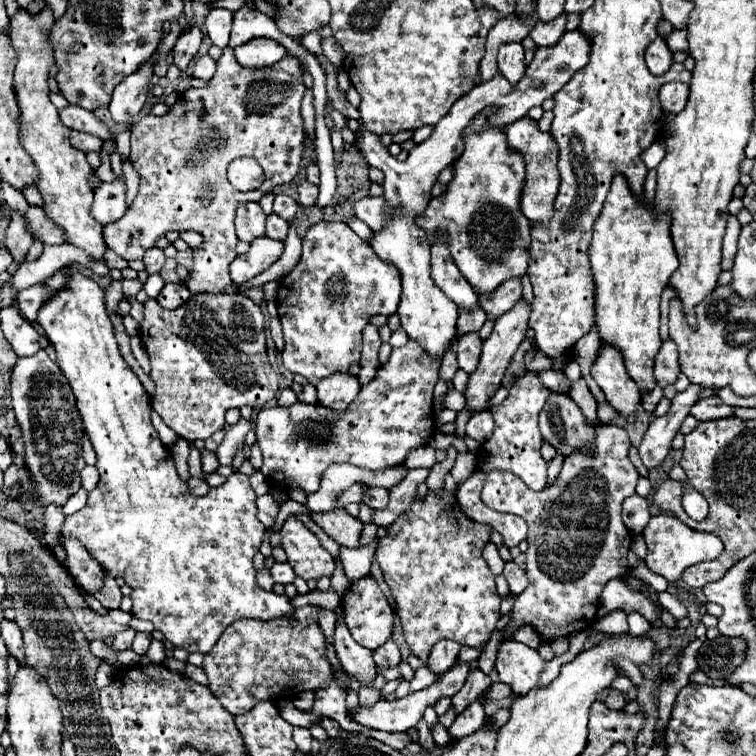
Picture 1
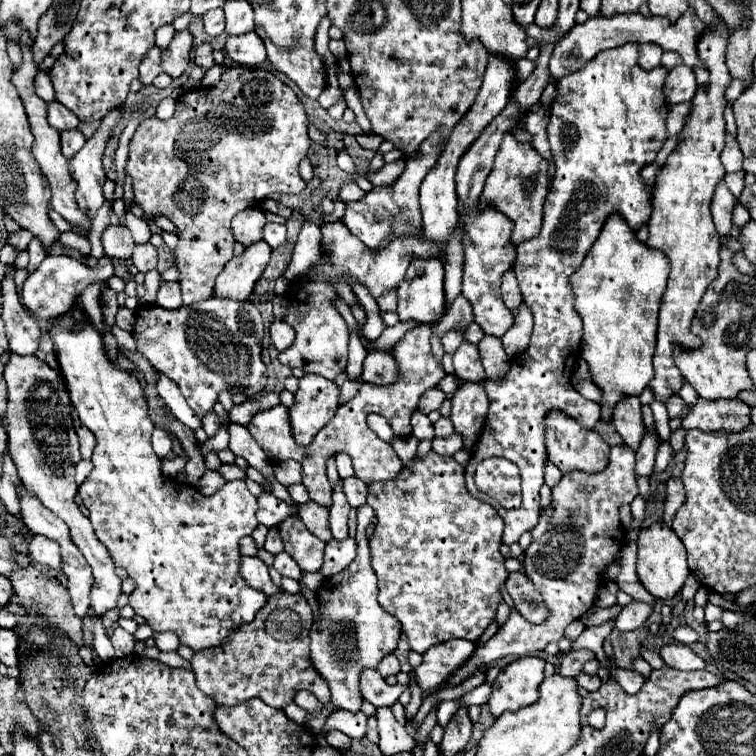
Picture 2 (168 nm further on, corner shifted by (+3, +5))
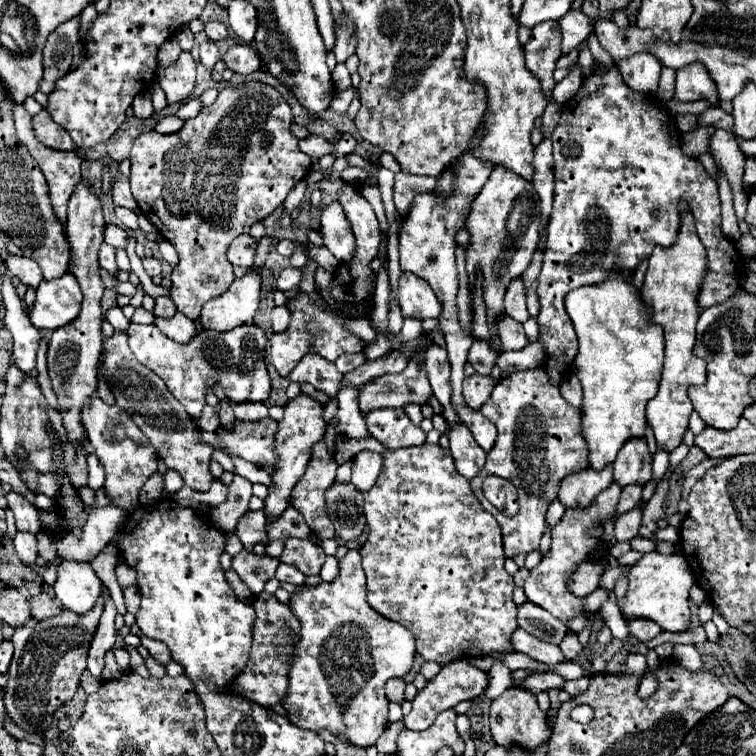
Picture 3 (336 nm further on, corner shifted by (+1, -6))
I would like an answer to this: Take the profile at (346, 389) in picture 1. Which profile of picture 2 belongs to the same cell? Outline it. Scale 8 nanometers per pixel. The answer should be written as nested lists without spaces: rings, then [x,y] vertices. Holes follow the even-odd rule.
[[[304,375],[300,379],[300,387],[294,393],[294,405],[288,409],[292,435],[300,447],[306,447],[334,417],[338,395],[340,389],[320,375]]]

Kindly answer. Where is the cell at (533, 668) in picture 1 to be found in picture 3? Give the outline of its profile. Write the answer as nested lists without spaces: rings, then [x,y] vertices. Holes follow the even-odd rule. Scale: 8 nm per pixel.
[[[510,686],[508,690],[504,690],[504,694],[500,698],[496,698],[492,702],[490,732],[492,732],[492,738],[496,744],[502,744],[502,746],[518,744],[524,748],[536,748],[550,736],[550,730],[546,724],[546,714],[538,708],[536,694],[524,686]]]

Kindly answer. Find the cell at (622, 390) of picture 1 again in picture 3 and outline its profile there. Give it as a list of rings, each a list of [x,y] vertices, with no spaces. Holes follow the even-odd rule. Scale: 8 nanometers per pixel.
[[[630,438],[614,460],[614,480],[622,486],[646,484],[652,476],[652,454],[644,438]]]

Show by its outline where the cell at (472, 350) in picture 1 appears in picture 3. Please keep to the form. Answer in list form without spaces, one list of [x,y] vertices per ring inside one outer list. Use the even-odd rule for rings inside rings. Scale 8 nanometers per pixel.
[[[472,374],[472,376],[464,378],[464,400],[466,400],[466,404],[474,410],[480,410],[480,406],[492,394],[494,386],[496,386],[496,380],[492,376]]]

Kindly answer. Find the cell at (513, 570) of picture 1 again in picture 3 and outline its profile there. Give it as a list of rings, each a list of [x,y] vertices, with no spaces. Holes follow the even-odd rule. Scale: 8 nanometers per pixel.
[[[530,600],[518,606],[518,626],[540,638],[542,642],[550,644],[560,644],[566,636],[566,626],[544,608],[530,604]]]

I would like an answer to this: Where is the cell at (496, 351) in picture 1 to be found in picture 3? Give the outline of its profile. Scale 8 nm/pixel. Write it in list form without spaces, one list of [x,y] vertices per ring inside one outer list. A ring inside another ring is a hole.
[[[462,422],[450,428],[448,438],[450,438],[450,452],[456,462],[456,470],[468,480],[474,478],[486,462],[486,452],[476,444],[472,432]]]

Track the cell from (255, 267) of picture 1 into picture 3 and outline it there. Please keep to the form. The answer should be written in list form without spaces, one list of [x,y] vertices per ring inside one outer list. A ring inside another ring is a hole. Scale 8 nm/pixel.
[[[250,268],[242,278],[236,278],[230,288],[210,300],[200,314],[200,324],[210,330],[232,330],[240,324],[252,324],[260,302],[262,268]]]

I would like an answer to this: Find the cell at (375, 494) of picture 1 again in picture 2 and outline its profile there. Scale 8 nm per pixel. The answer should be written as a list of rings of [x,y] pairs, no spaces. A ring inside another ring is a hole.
[[[358,477],[344,479],[344,495],[346,495],[350,507],[358,509],[366,503],[366,489],[368,489],[368,485],[362,483]]]

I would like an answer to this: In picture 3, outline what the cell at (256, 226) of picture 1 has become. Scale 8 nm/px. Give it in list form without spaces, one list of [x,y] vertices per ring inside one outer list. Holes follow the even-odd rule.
[[[250,234],[236,236],[234,242],[232,242],[230,248],[228,248],[228,260],[230,260],[234,266],[250,268],[250,264],[254,264],[256,246],[258,246],[258,242],[256,242]]]

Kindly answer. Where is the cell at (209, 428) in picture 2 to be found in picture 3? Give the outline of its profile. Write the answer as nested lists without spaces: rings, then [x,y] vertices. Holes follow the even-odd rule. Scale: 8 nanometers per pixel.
[[[206,406],[202,410],[202,416],[198,418],[198,426],[200,430],[208,430],[208,432],[216,432],[220,428],[220,418],[218,418],[218,412],[210,406]]]

